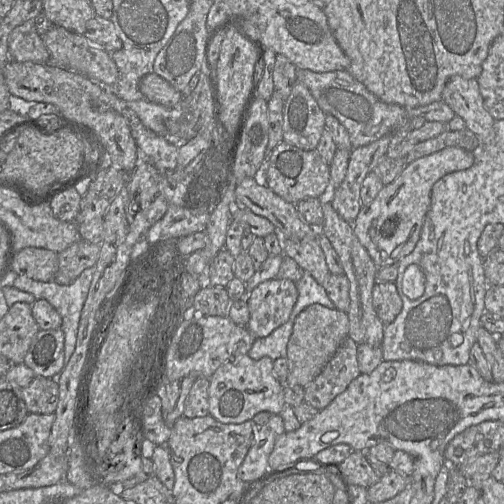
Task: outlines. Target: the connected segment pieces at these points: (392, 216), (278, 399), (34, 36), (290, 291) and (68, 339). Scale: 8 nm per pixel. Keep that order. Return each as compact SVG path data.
M447 147L418 158L408 164L390 184L385 185L369 205L361 207L352 224L353 232L378 268L397 265L401 259L413 251L420 238L423 222L430 207L433 185L448 173L470 168L474 161L473 152L459 147Z
M248 354L221 365L209 378L209 415L226 424L243 423L262 411L280 415L285 406L284 385L275 376L273 366L270 357L254 360Z
M29 20L11 32L8 39L8 52L10 61L36 64L48 64L50 54L34 25Z
M277 277L260 283L246 297L250 312L246 327L258 339L288 321L298 299L298 290L295 282Z
M95 266L85 269L70 285L60 285L55 281L40 282L18 276L13 287L32 294L36 300L47 300L62 318L61 329L65 335L64 367L72 356L83 305L95 273Z

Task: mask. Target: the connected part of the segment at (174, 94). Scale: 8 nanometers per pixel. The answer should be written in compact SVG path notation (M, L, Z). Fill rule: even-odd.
M156 73L145 75L139 83L139 90L148 101L161 104L170 109L179 109L183 94Z

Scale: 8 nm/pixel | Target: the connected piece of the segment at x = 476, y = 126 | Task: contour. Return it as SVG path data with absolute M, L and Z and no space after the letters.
M450 77L443 89L442 101L465 121L466 128L478 137L480 144L493 141L495 120L484 106L476 79Z

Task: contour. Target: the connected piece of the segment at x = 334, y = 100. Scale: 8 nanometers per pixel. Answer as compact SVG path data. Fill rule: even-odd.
M296 69L296 77L309 89L321 110L336 117L346 128L352 148L368 145L396 131L407 130L410 121L407 108L381 101L347 70L320 73Z

